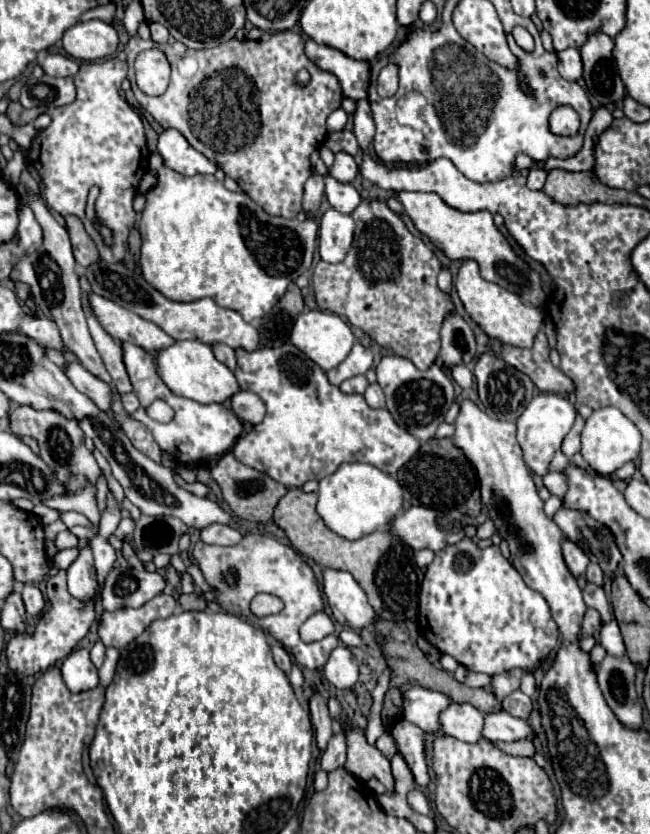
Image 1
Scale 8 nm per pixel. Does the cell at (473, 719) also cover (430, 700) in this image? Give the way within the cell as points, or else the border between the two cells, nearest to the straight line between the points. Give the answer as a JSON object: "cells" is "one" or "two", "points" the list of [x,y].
{"cells":"two","points":[[441,733],[440,715],[442,711],[445,711],[445,708],[448,708],[451,705],[451,702]]}

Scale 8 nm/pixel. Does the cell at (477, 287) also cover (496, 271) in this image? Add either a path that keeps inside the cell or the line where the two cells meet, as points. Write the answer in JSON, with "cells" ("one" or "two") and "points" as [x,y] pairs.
{"cells":"two","points":[[461,262],[463,260],[476,261],[479,265],[481,276],[486,281],[500,285],[500,287],[507,289],[510,293],[518,295],[523,301]]}

